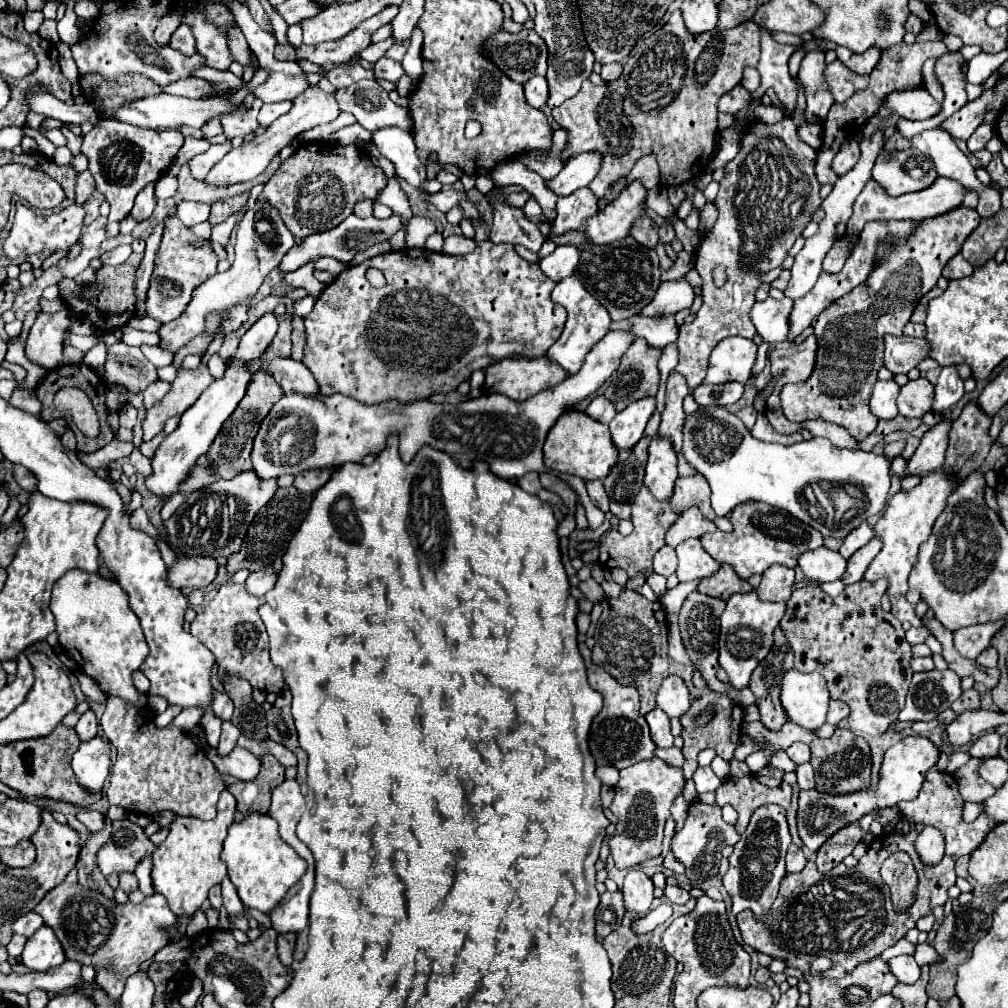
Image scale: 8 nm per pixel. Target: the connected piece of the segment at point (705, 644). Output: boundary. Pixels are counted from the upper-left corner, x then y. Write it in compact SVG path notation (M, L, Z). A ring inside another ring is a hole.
M690 593L686 597L686 601L682 603L682 609L680 609L680 633L682 633L682 643L686 647L686 653L690 657L690 661L694 663L694 669L700 671L700 675L704 677L704 681L708 683L708 687L716 693L728 693L738 705L742 707L750 707L756 703L756 697L752 695L750 689L744 689L742 693L736 691L734 687L722 683L716 679L716 669L718 669L718 631L720 631L720 613L724 611L724 601L720 599L714 599L714 597L704 597L702 593Z

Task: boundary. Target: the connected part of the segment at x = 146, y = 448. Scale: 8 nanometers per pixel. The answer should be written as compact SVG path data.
M160 433L160 435L156 435L152 441L148 441L148 443L144 443L144 445L140 445L140 453L142 455L146 455L148 459L152 459L154 457L154 453L156 453L156 449L160 447L160 443L162 443L162 439L166 437L166 433Z

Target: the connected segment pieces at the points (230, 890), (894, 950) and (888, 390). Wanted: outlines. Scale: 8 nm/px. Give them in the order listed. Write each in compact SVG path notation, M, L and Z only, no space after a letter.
M224 877L224 879L222 879L222 883L220 883L220 887L222 887L222 901L224 901L224 909L228 911L228 915L244 913L244 905L242 905L242 901L240 901L240 897L238 897L238 893L236 893L236 889L234 889L232 881L230 881L228 877Z
M900 939L900 943L892 945L892 947L890 947L888 951L884 951L880 957L882 957L884 961L888 961L888 959L892 959L892 957L896 957L896 955L914 955L916 945L918 945L918 943L910 943L910 941L906 941L906 939Z
M876 381L872 397L870 397L870 411L878 419L894 419L898 415L896 409L896 393L900 393L900 387L890 381Z

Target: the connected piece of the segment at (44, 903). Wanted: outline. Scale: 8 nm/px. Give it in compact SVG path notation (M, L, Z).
M72 869L58 887L48 891L34 911L40 913L44 923L54 929L68 961L94 967L94 981L108 993L110 999L118 999L122 995L126 977L136 973L144 961L152 959L156 951L168 943L168 933L164 927L176 925L178 921L160 893L146 897L138 905L120 905L94 889L82 887L78 883L76 869Z

